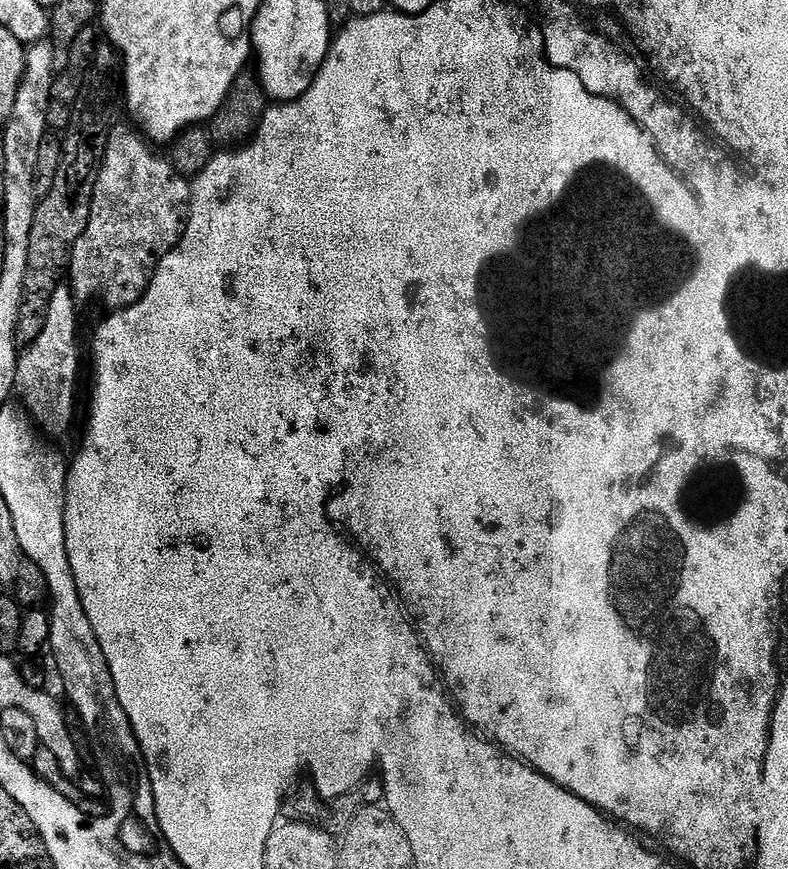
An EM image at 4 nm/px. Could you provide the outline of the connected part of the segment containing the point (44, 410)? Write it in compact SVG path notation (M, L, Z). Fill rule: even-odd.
M71 287L57 288L48 307L45 329L33 344L21 351L16 371L16 392L24 399L23 407L27 415L52 436L62 435L76 416L76 379L80 376L80 344L76 341L75 299L77 300L77 297Z

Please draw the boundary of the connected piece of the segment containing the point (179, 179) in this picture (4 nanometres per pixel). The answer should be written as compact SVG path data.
M129 135L120 142L113 152L111 149L104 153L104 177L100 180L100 189L91 193L92 213L82 238L72 247L70 261L71 287L81 297L100 296L108 310L123 310L142 299L161 258L183 238L192 202L189 177L177 172L171 159L155 156L153 145L143 135Z

